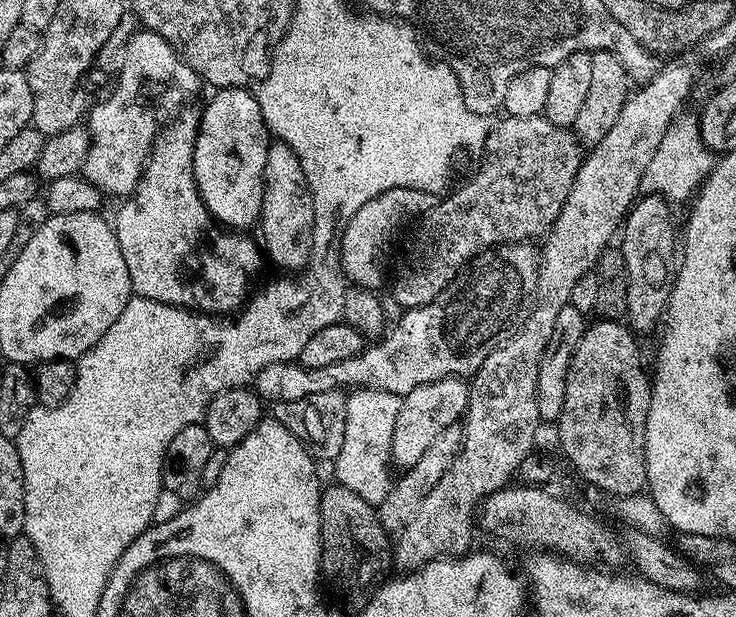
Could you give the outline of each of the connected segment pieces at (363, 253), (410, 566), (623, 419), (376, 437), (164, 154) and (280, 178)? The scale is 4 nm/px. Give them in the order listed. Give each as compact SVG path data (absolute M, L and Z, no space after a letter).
M395 188L378 194L378 198L372 198L350 218L343 236L338 245L340 261L344 267L345 277L353 285L357 284L364 290L376 290L384 284L384 267L388 264L388 251L396 240L396 235L413 222L419 221L433 206L438 203L437 193L426 190L414 190L413 188Z
M688 58L669 59L654 79L639 85L629 95L626 106L622 106L622 114L618 114L618 122L614 122L613 128L606 133L606 138L591 145L589 152L592 153L585 160L583 157L574 178L574 186L570 186L566 206L562 206L562 214L558 214L558 218L552 223L543 241L544 248L539 249L538 290L536 301L530 310L530 318L526 318L526 322L506 343L492 351L486 362L482 362L480 369L471 377L468 411L462 417L464 441L461 443L460 453L458 458L454 458L454 466L450 466L450 470L442 474L438 486L434 486L434 490L426 494L418 514L414 514L414 518L410 518L408 525L398 534L394 544L394 564L397 569L400 567L400 570L415 570L441 557L455 558L465 555L473 547L472 535L478 532L480 503L490 494L509 487L519 473L522 462L533 455L536 431L542 427L538 414L538 362L546 350L546 342L550 342L550 334L554 334L554 322L558 319L562 306L569 304L568 299L578 278L593 271L604 249L613 243L618 229L623 225L624 217L641 195L640 183L646 166L650 166L654 154L658 154L658 146L662 146L662 138L666 138L670 122L681 115L683 108L680 107L687 102L688 95L692 92L692 83L696 80L695 62L684 59Z
M603 318L589 323L582 334L582 342L570 358L570 370L566 374L566 398L562 402L560 448L564 456L576 467L576 472L588 484L609 492L612 498L638 496L647 489L648 467L646 466L646 414L650 410L652 381L644 373L640 361L640 348L636 345L637 333L619 320Z
M357 389L348 396L346 410L345 437L342 440L342 448L339 450L332 467L334 467L335 481L354 491L359 497L364 498L374 506L378 506L386 498L386 494L392 488L392 444L394 423L397 421L400 409L401 397L394 394L386 394L385 391L372 389Z
M185 106L169 124L160 129L152 144L152 153L148 156L148 165L144 167L142 178L132 195L121 203L124 205L114 219L114 227L126 270L130 270L130 282L135 295L201 314L232 314L249 299L248 276L259 270L262 248L248 234L218 226L202 202L194 182L194 142L199 125L200 112L192 109L192 106Z
M279 142L269 143L266 154L259 228L259 239L267 259L269 256L278 267L288 272L307 269L308 255L312 253L314 242L314 202L306 174L302 174L302 162L298 154L294 154L290 146Z

